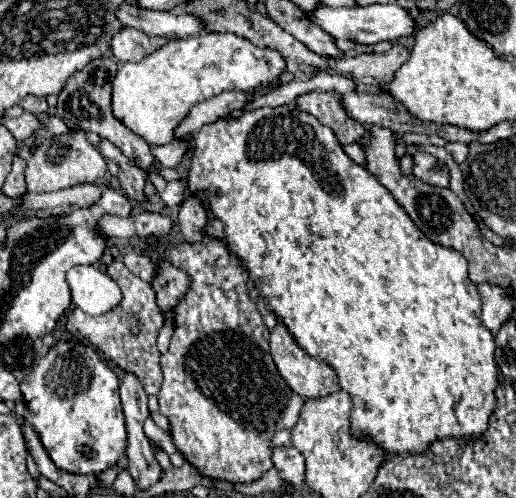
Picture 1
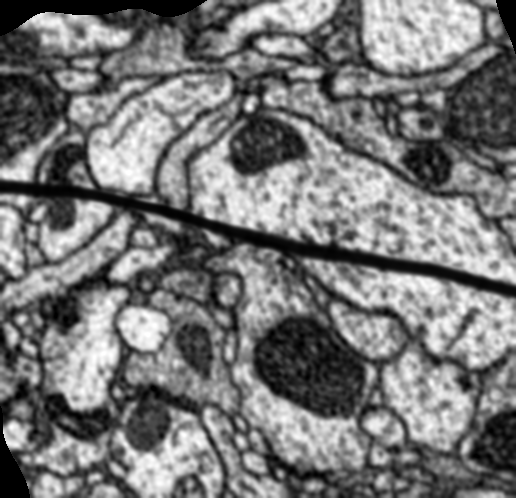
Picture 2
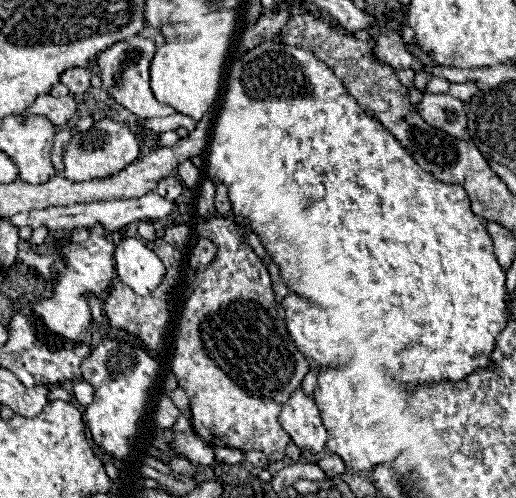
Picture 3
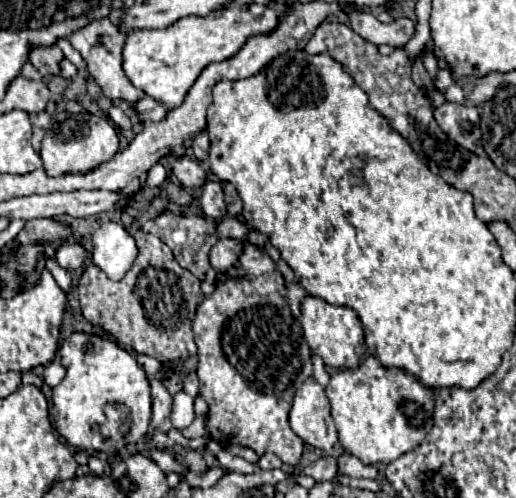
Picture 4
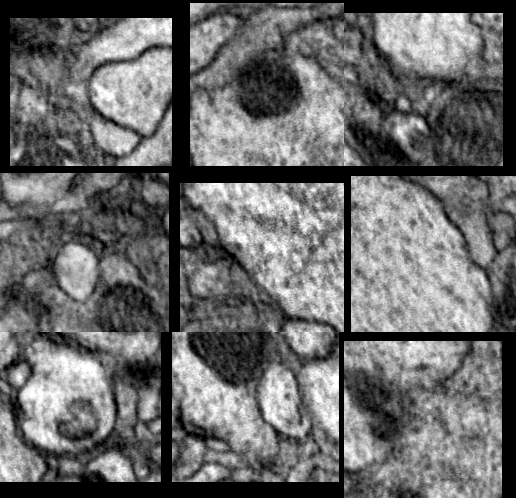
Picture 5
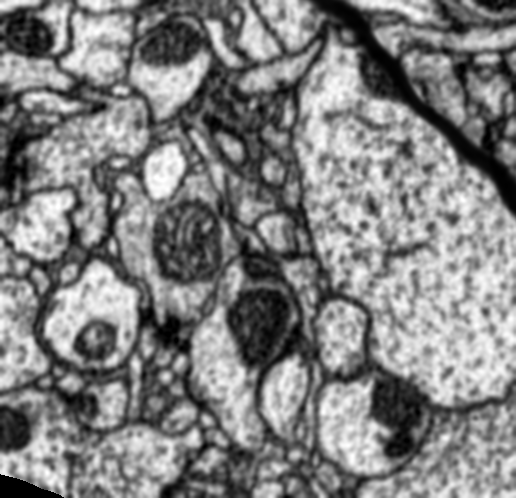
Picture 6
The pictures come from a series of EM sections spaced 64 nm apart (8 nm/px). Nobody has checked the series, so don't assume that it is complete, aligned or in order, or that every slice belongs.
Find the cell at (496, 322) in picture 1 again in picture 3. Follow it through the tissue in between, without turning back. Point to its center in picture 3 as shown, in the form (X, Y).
(506, 245)

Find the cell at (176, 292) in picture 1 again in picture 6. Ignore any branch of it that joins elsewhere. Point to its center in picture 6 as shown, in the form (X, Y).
(278, 231)

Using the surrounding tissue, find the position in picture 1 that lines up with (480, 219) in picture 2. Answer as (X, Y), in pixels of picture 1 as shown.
(461, 274)

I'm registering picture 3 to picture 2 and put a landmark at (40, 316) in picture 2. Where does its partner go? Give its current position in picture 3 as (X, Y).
(45, 220)

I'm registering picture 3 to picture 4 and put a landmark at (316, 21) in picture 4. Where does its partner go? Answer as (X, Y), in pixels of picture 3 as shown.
(291, 7)

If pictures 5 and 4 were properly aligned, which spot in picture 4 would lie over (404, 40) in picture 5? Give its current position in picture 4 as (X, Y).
(460, 30)

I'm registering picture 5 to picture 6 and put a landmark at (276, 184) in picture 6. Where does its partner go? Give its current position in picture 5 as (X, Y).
(196, 244)

